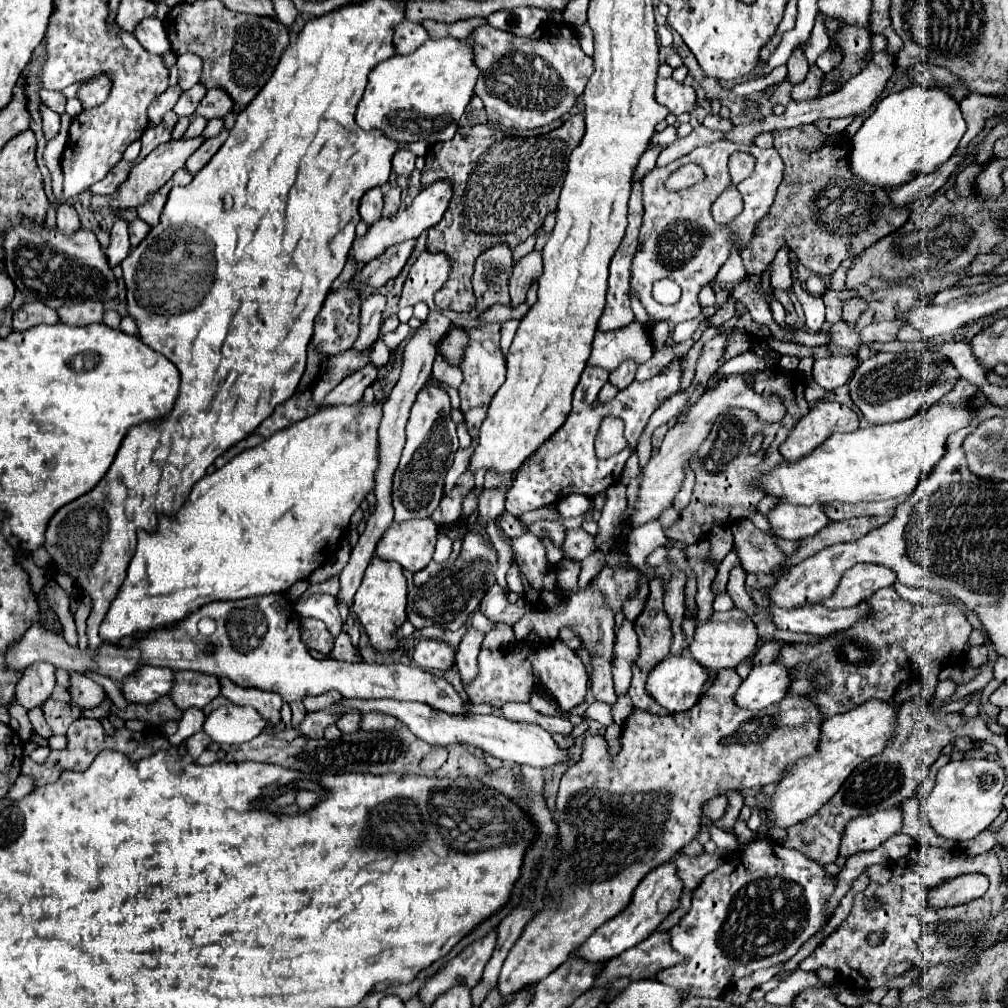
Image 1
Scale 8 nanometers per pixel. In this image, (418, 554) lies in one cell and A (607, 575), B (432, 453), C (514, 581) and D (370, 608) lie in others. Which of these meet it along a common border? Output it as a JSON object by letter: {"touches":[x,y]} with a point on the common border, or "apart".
{"A":"apart","B":{"touches":[410,519]},"C":"apart","D":{"touches":[389,561]}}

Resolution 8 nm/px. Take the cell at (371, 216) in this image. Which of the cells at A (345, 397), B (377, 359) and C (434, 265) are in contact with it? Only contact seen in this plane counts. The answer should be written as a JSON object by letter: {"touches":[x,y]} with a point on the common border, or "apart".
{"A":"apart","B":"apart","C":"apart"}

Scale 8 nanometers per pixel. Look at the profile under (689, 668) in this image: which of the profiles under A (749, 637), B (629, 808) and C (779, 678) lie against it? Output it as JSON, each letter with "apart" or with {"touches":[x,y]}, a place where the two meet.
{"A":{"touches":[696,661]},"B":{"touches":[686,709]},"C":"apart"}

